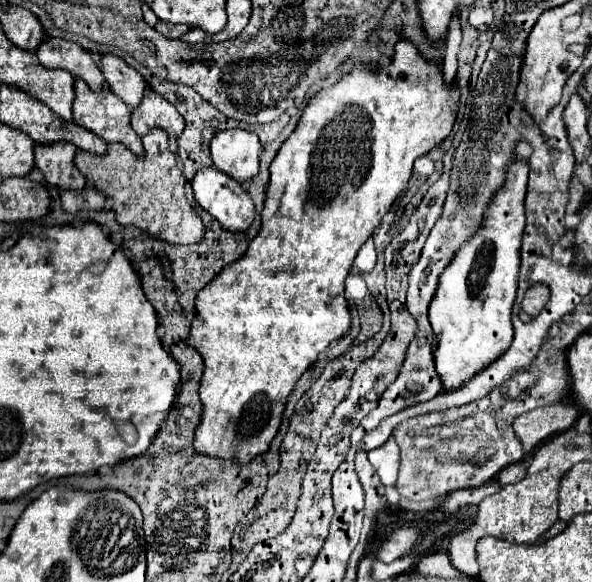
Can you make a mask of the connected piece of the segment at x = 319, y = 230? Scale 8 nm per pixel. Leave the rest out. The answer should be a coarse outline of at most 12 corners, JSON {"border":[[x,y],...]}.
{"border":[[401,37],[305,107],[195,301],[195,451],[269,449],[345,277],[449,137]]}

